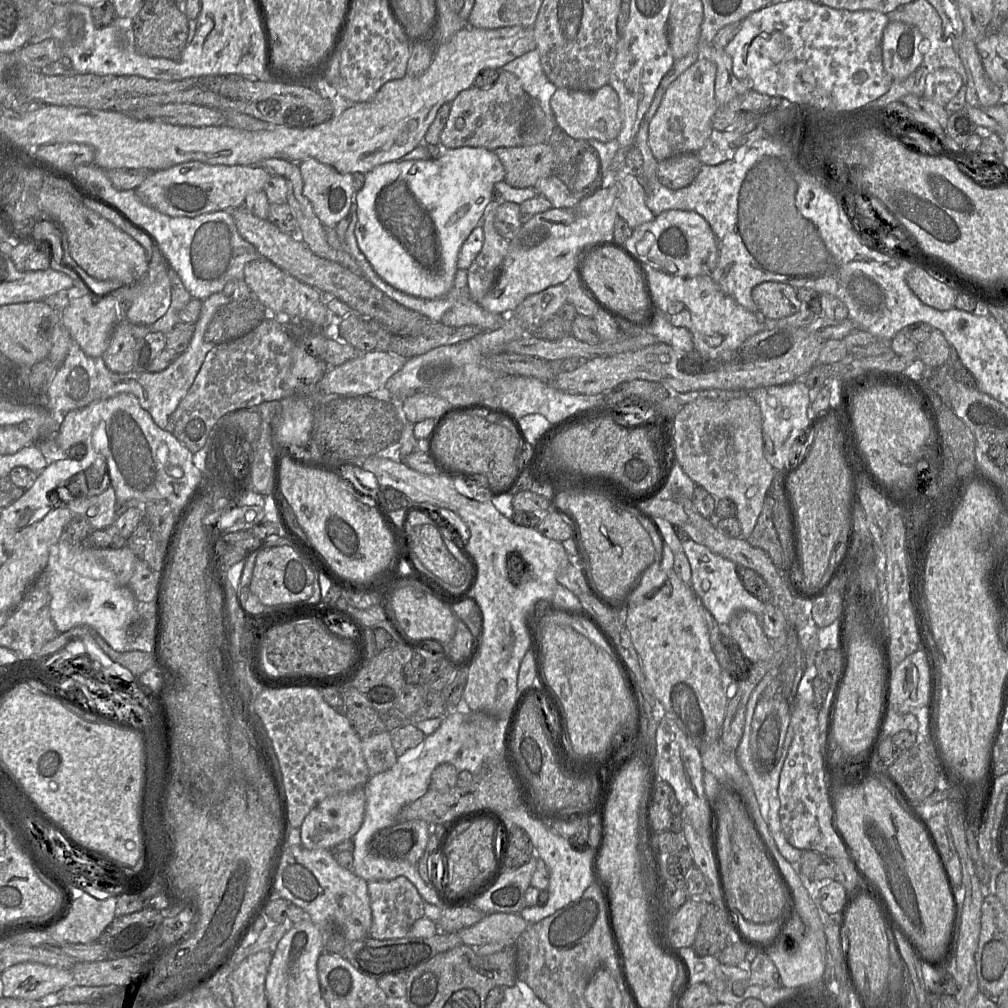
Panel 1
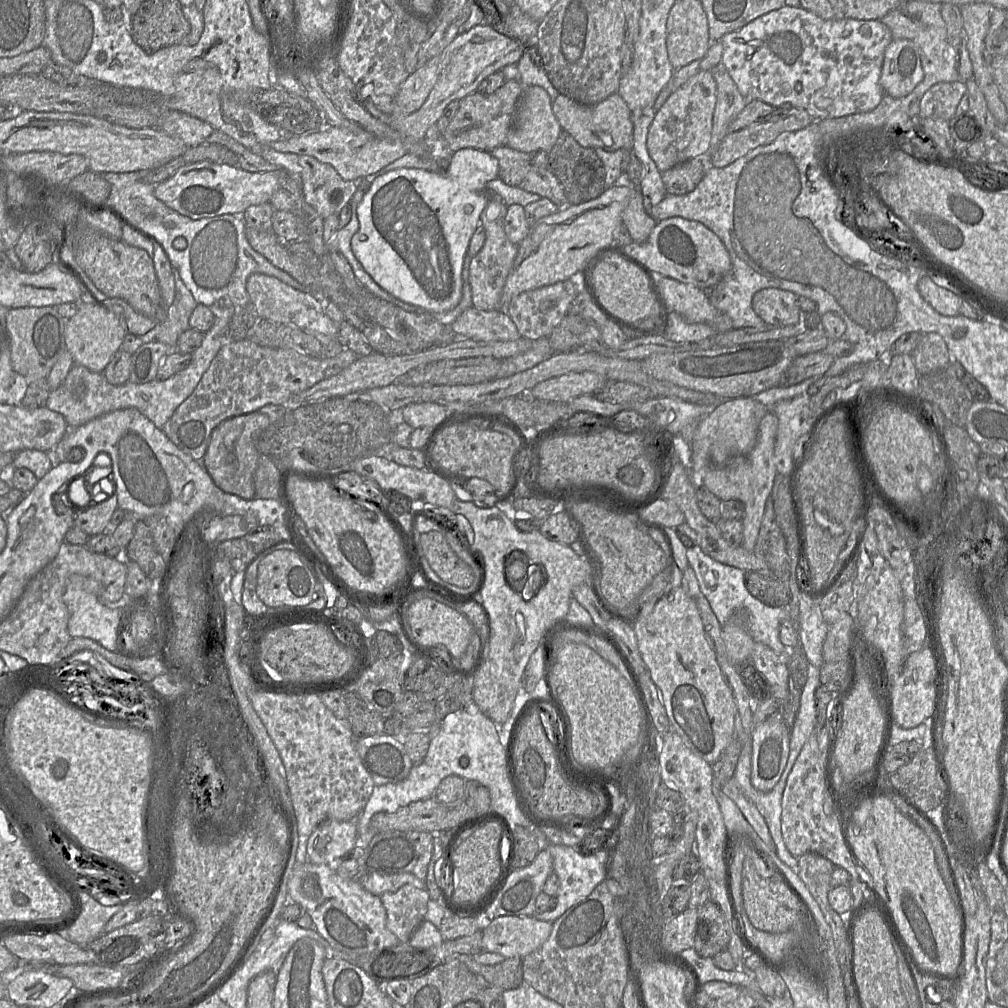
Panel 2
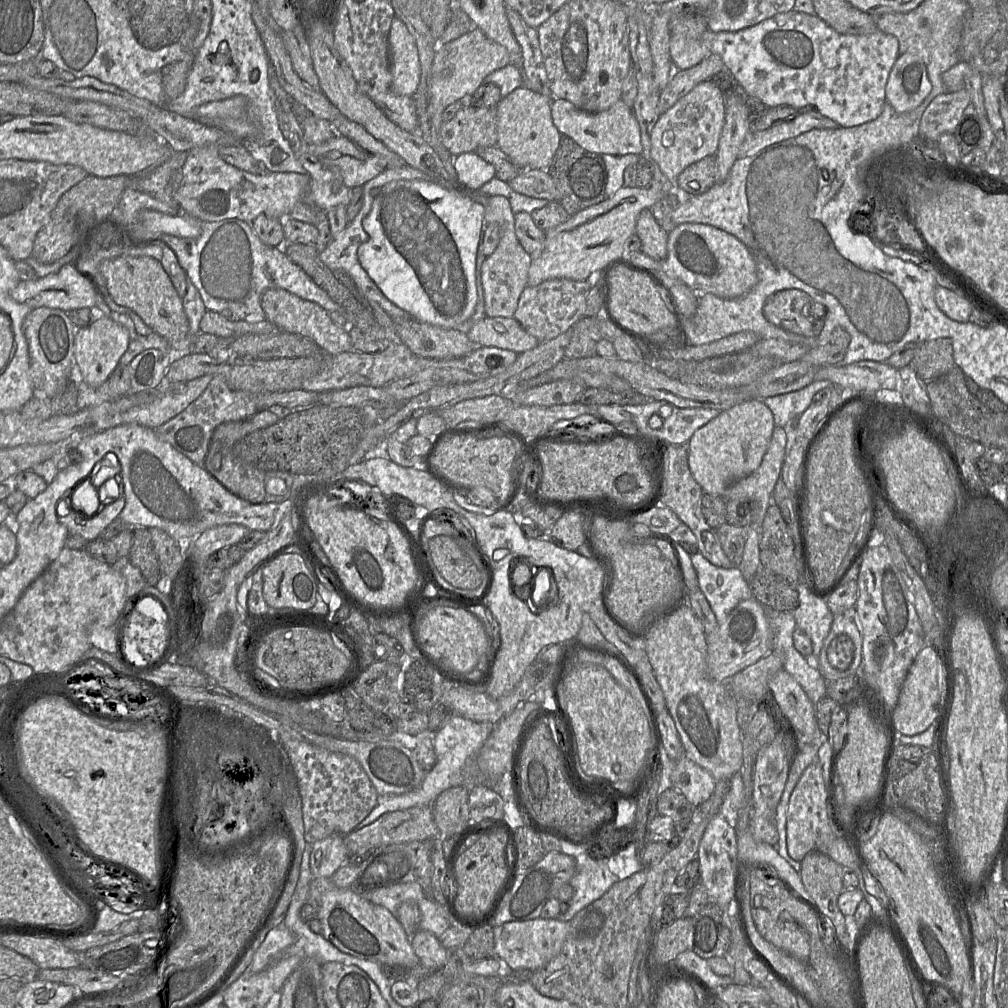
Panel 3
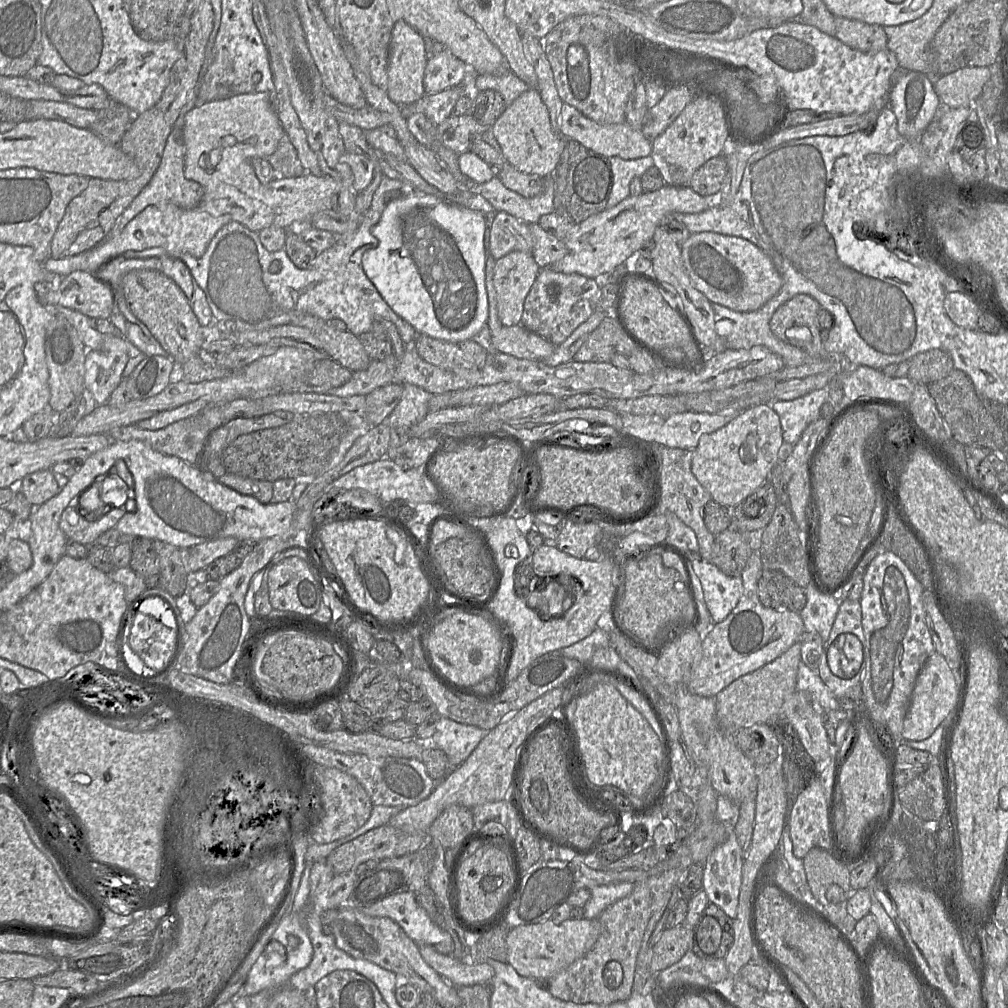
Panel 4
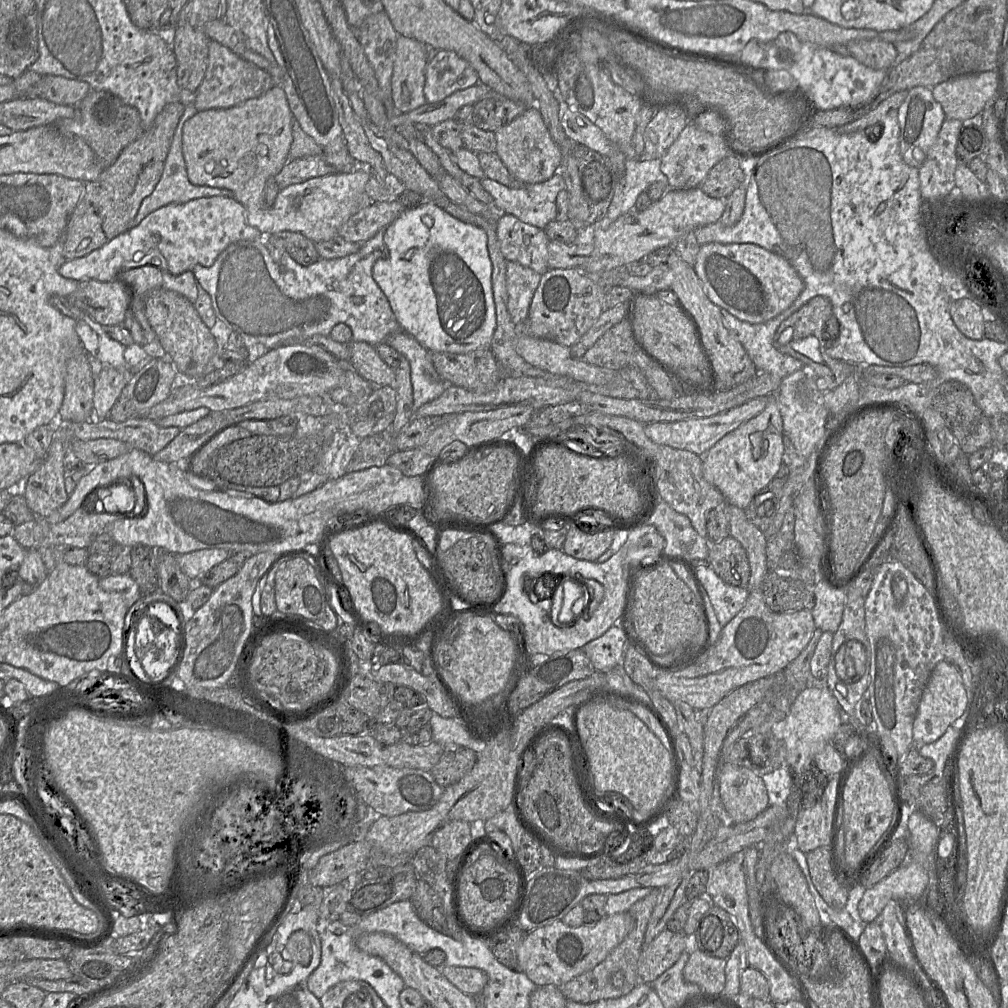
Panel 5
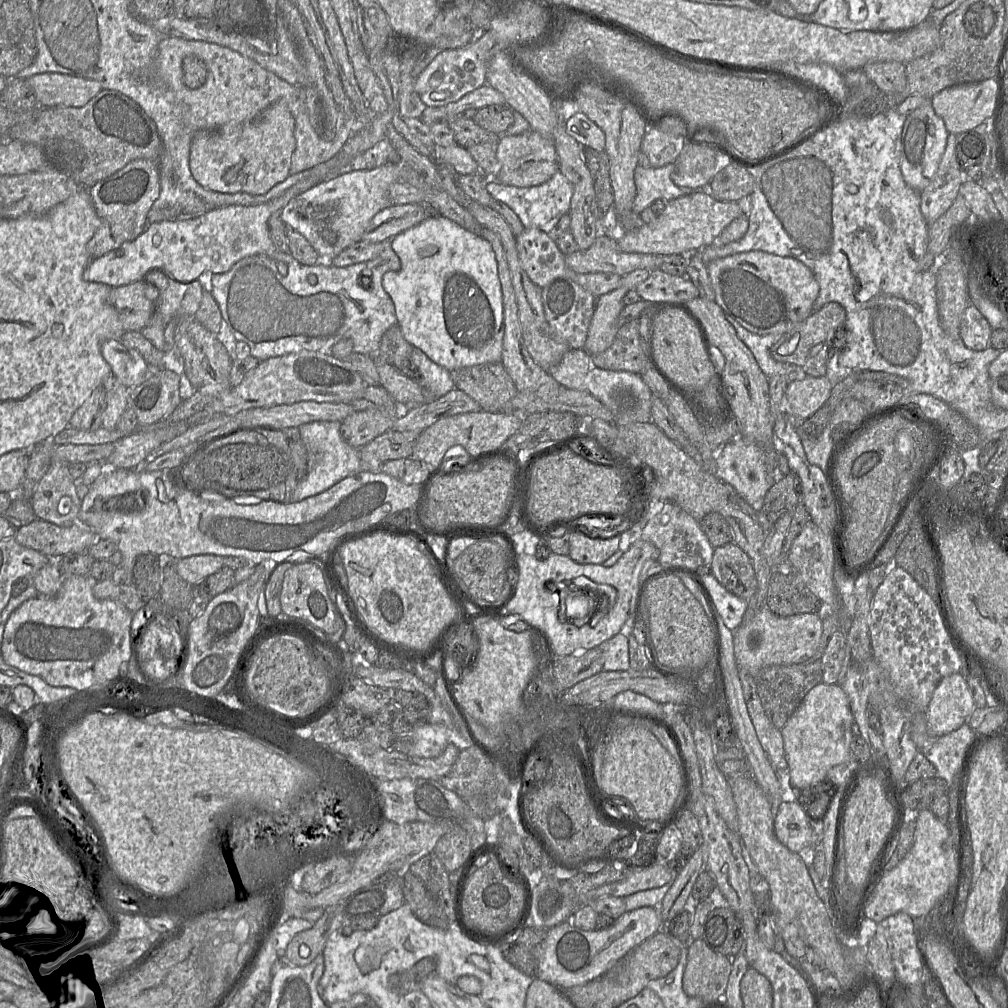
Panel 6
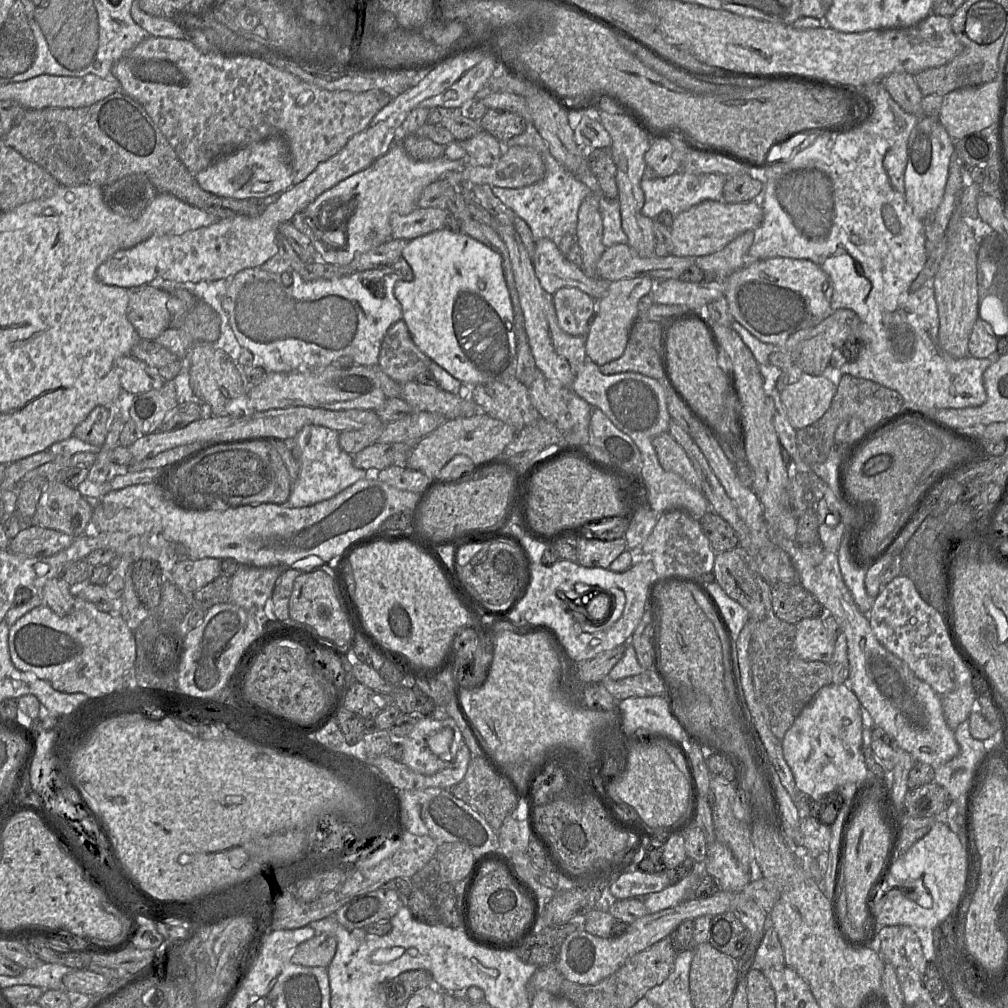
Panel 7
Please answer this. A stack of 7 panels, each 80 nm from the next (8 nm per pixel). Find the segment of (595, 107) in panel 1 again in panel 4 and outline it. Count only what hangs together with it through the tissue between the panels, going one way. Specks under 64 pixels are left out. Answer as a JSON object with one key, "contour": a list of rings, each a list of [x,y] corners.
{"contour":[[[563,103],[561,107],[559,130],[587,149],[607,158],[644,158],[650,156],[652,151],[652,145],[645,138],[642,130],[633,128],[626,121],[618,124],[595,122],[567,103]]]}

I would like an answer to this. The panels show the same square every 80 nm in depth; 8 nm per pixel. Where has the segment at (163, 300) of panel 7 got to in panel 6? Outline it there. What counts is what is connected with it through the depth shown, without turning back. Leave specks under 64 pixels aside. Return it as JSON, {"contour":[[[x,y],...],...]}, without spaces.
{"contour":[[[140,280],[113,287],[110,298],[124,329],[141,332],[154,315],[158,292],[152,284]]]}

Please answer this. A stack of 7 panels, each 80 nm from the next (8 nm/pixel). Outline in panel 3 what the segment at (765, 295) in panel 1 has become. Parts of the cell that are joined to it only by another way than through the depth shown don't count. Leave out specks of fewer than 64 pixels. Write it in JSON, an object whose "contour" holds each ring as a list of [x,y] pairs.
{"contour":[[[786,289],[770,295],[763,306],[765,318],[790,333],[815,337],[814,317],[810,314],[812,298],[798,289]]]}

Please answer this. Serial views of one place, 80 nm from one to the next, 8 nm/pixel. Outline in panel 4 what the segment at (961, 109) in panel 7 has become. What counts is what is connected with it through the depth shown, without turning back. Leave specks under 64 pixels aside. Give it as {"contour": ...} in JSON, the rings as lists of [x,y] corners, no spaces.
{"contour":[[[966,67],[942,76],[934,84],[934,90],[941,104],[974,109],[974,103],[990,77],[989,67]]]}

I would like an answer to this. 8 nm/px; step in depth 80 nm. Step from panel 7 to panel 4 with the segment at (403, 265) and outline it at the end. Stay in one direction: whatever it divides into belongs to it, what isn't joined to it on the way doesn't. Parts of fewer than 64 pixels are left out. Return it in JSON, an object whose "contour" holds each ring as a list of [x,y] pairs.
{"contour":[[[383,176],[373,195],[371,205],[362,215],[357,229],[352,233],[336,235],[338,237],[336,244],[318,253],[312,267],[308,269],[298,268],[284,249],[275,252],[268,251],[257,232],[235,220],[226,223],[215,233],[201,257],[184,254],[181,260],[204,291],[213,317],[223,322],[234,323],[238,330],[264,330],[292,324],[294,316],[310,314],[327,321],[334,318],[341,319],[346,323],[348,330],[356,336],[371,332],[375,321],[388,320],[396,326],[405,343],[415,342],[418,335],[416,330],[393,311],[369,279],[362,265],[365,250],[374,248],[378,243],[377,238],[372,234],[373,226],[377,223],[384,206],[405,192],[405,185],[407,184],[398,179]]]}

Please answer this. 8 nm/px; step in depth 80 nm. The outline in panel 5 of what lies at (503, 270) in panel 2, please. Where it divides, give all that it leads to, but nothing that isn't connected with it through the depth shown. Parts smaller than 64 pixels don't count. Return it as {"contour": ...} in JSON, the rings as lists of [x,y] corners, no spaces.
{"contour":[[[513,261],[506,264],[507,309],[513,323],[524,323],[541,275]]]}

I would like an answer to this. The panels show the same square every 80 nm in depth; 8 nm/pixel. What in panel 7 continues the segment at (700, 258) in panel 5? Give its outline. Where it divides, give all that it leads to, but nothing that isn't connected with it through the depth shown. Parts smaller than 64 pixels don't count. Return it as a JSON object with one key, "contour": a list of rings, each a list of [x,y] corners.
{"contour":[[[786,257],[755,261],[722,280],[734,319],[760,341],[792,352],[831,312],[832,283],[816,263]]]}

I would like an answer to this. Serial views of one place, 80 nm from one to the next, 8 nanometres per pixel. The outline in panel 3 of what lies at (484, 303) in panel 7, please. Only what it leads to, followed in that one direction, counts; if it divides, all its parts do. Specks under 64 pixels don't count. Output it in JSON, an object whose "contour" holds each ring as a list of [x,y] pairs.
{"contour":[[[395,180],[386,184],[374,198],[370,212],[363,219],[363,228],[368,240],[357,250],[358,259],[363,269],[375,282],[383,294],[401,309],[407,311],[414,319],[442,328],[456,329],[473,323],[473,315],[480,303],[477,288],[476,258],[480,243],[485,206],[469,197],[451,192],[444,187],[421,180]]]}

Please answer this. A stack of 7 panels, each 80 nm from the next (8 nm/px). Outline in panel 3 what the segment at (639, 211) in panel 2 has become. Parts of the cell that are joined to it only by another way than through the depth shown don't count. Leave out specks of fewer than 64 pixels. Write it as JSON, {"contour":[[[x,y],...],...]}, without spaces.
{"contour":[[[645,209],[639,214],[635,235],[641,242],[643,253],[657,261],[666,258],[668,233],[661,228],[649,209]]]}

